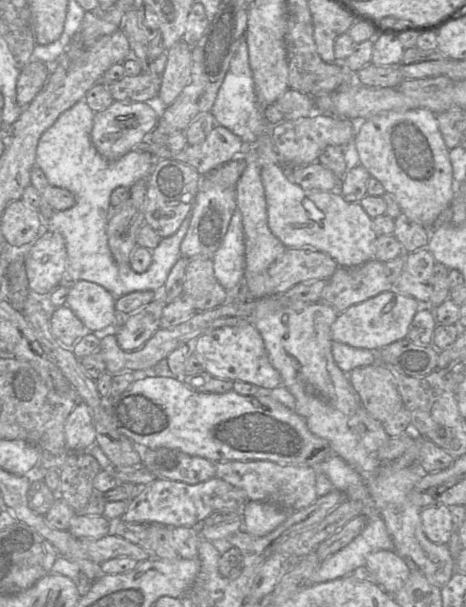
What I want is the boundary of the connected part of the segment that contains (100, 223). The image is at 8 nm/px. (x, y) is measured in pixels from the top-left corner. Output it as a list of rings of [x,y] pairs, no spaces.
[[[81,99],[63,112],[38,141],[35,166],[43,171],[49,185],[70,191],[76,203],[70,209],[55,211],[51,219],[40,215],[41,226],[32,240],[34,246],[47,231],[56,231],[64,237],[68,258],[61,281],[75,283],[69,290],[65,305],[90,332],[108,328],[114,322],[118,324],[116,298],[135,291],[160,292],[164,288],[172,267],[181,256],[180,245],[191,222],[189,215],[173,235],[162,238],[152,250],[152,262],[145,272],[136,273],[129,264],[116,263],[107,237],[108,220],[113,213],[110,195],[117,187],[130,189],[147,178],[156,158],[149,152],[134,150],[113,161],[101,156],[91,141],[94,115],[85,99]]]

